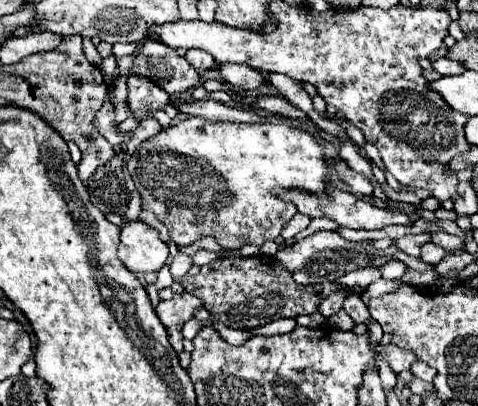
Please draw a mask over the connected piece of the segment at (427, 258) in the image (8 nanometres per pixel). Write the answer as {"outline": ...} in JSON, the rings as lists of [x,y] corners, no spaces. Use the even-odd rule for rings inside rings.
{"outline":[[[424,243],[422,245],[422,253],[420,253],[420,259],[428,265],[436,265],[442,257],[446,255],[446,251],[434,243]]]}

